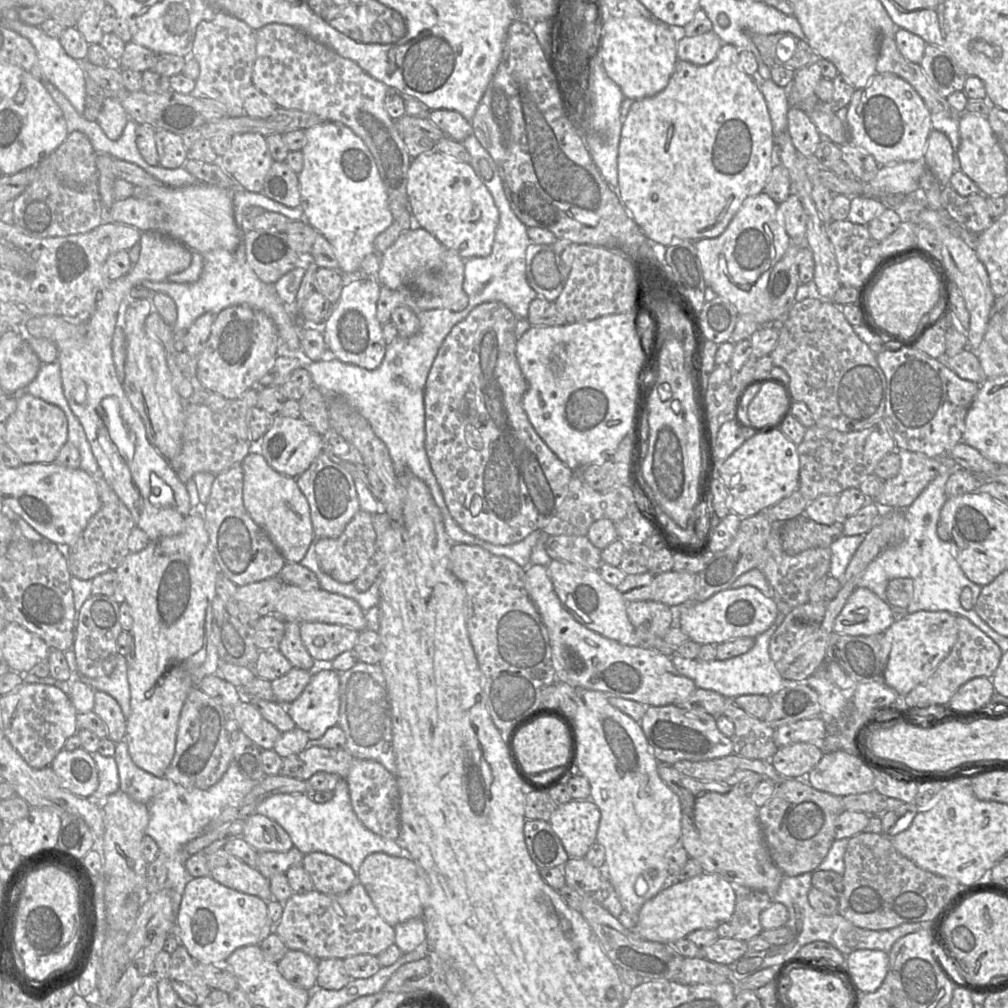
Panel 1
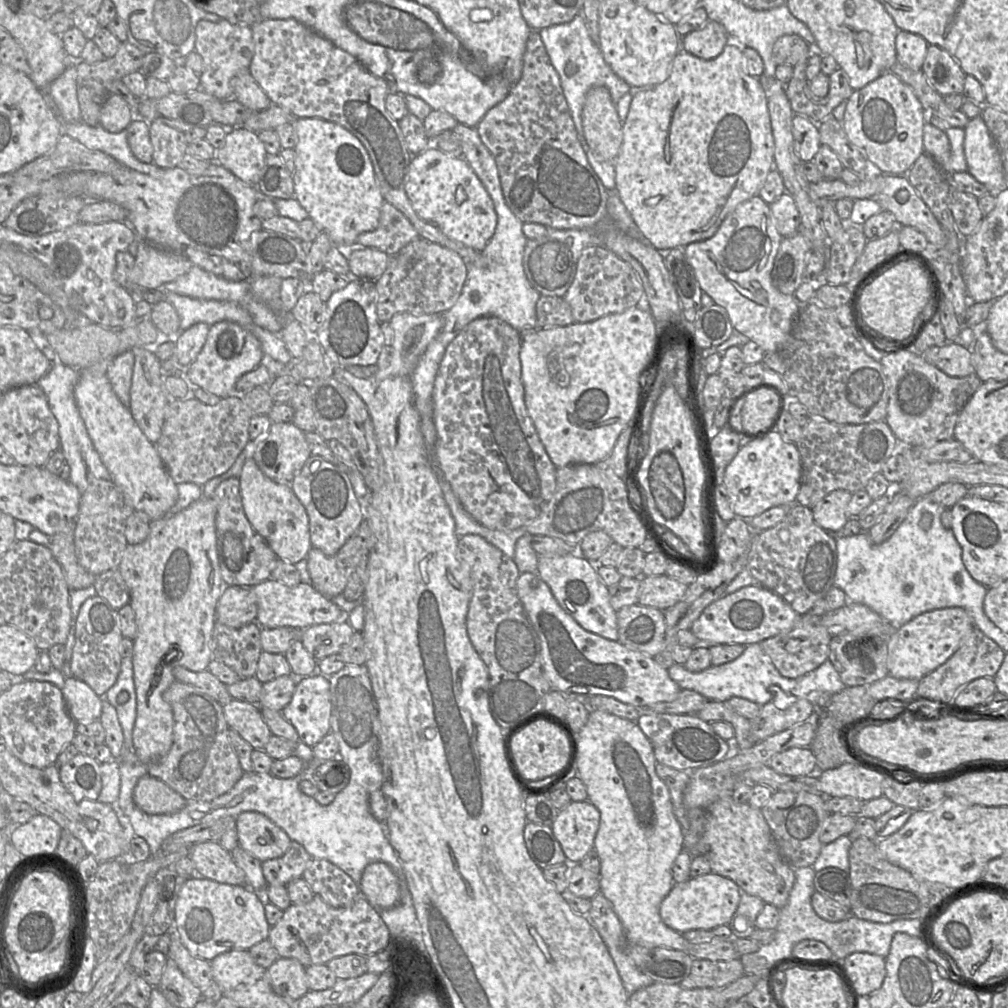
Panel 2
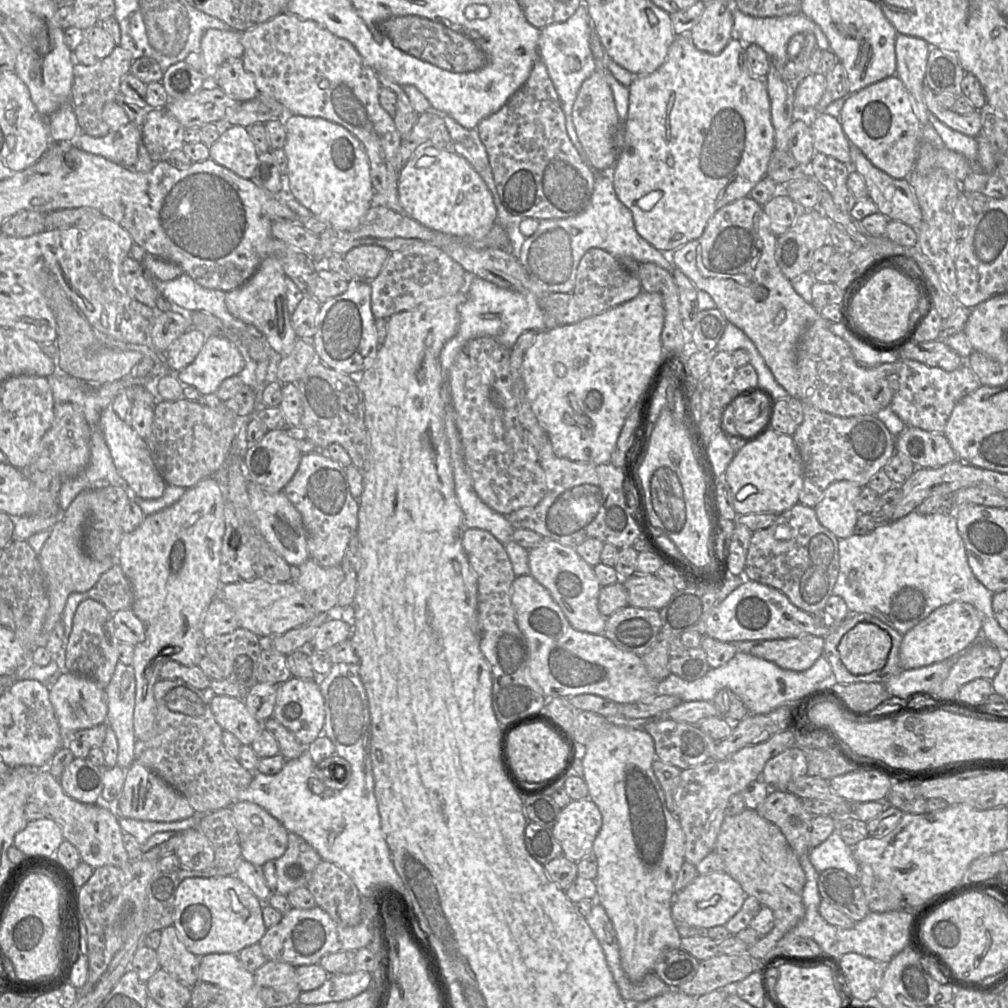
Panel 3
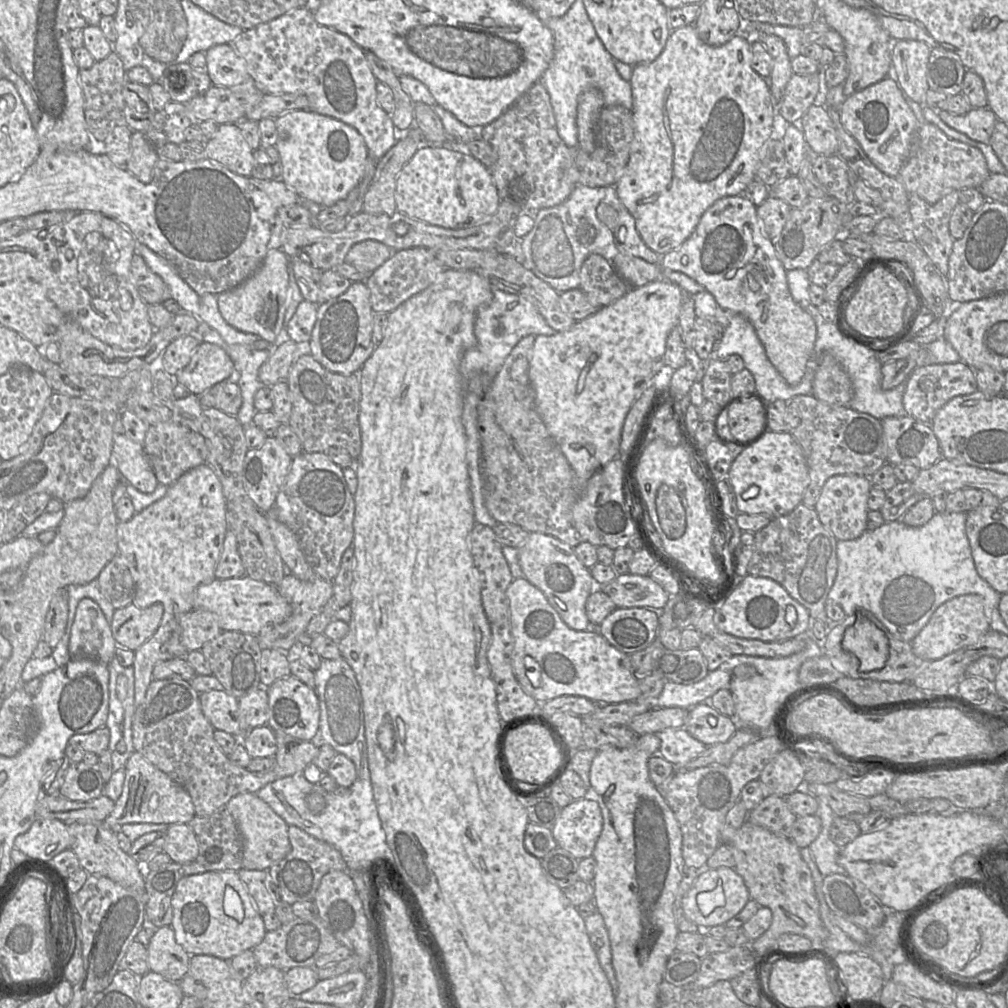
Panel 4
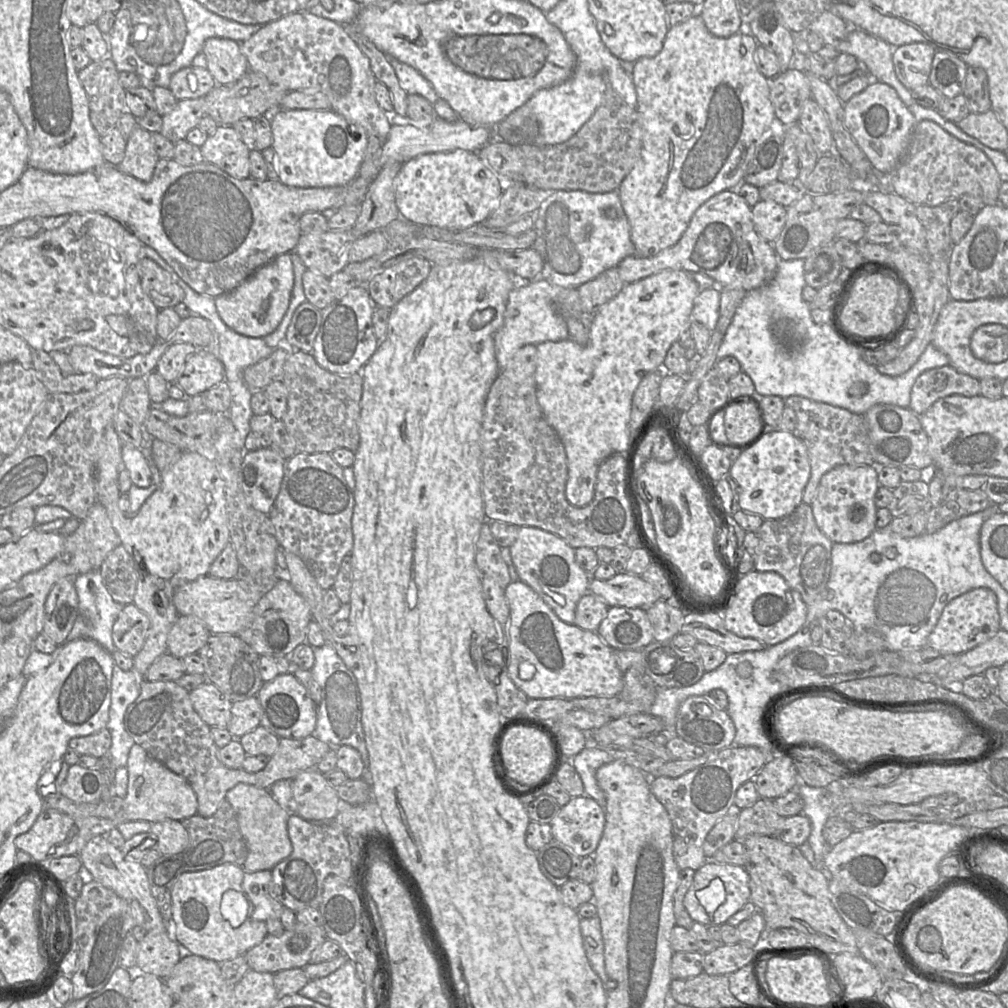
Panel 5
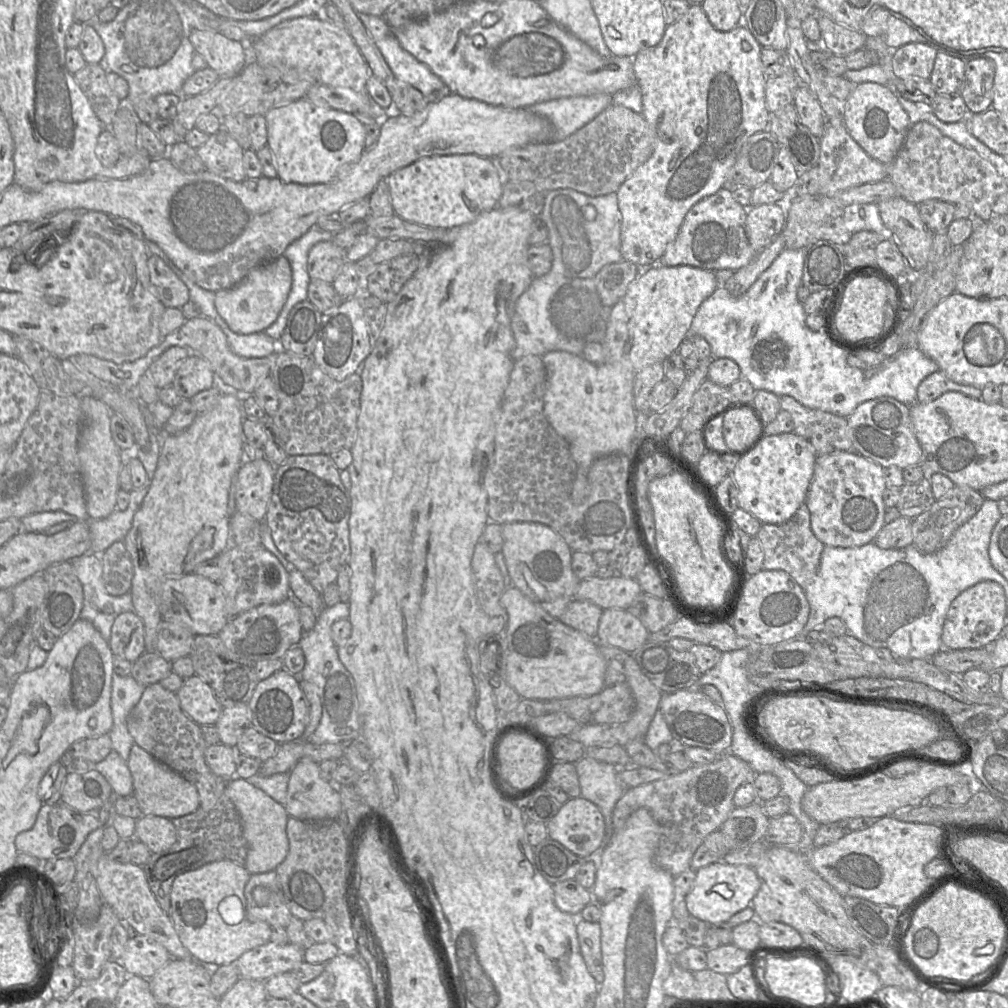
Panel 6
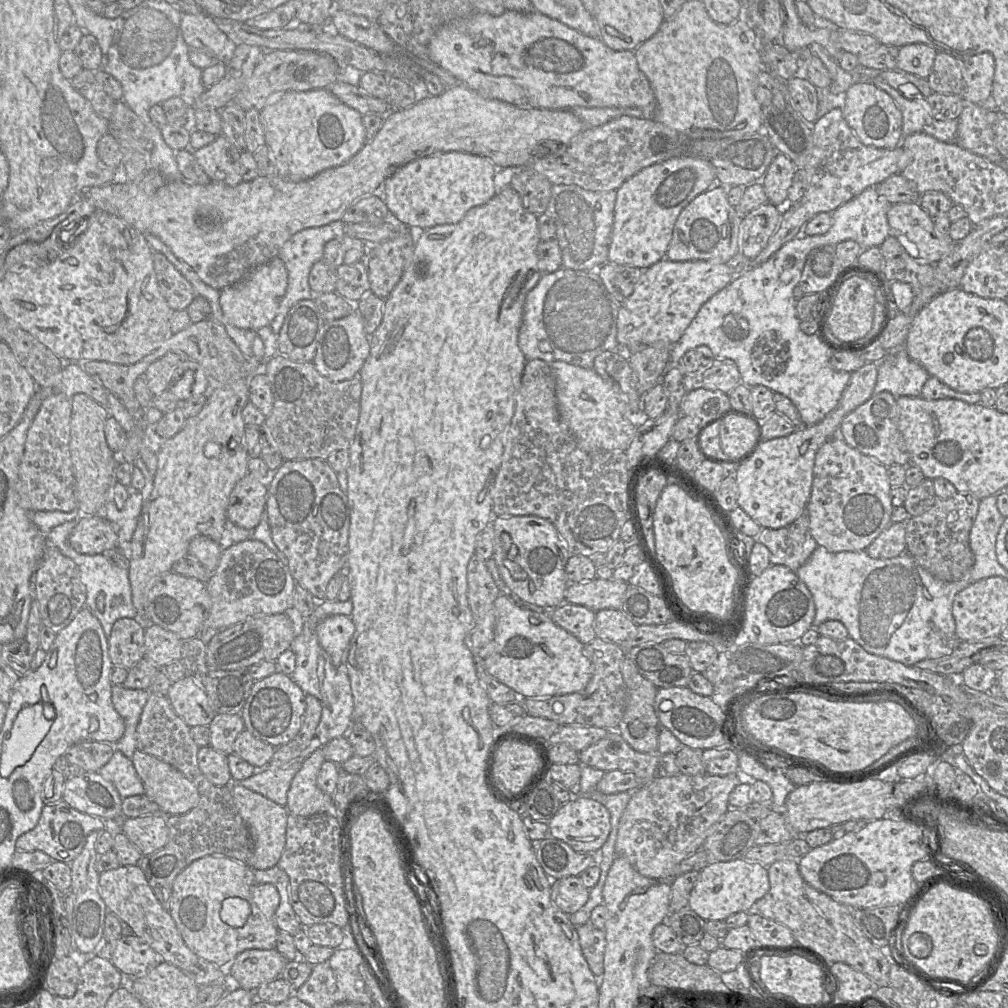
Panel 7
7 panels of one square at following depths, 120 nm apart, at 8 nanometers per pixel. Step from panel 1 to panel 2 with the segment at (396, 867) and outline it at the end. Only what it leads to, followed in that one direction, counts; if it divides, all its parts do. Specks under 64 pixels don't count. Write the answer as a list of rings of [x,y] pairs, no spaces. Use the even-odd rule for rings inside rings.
[[[373,862],[364,868],[359,890],[377,910],[390,909],[400,899],[399,878],[384,862]]]

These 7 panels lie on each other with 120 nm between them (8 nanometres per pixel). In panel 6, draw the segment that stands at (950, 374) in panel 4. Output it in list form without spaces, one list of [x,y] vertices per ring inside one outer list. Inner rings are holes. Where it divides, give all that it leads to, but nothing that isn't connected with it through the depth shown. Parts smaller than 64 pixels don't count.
[[[940,370],[927,376],[917,388],[917,402],[928,403],[948,391],[961,392],[971,398],[982,398],[982,389],[971,385],[962,385],[950,380]]]

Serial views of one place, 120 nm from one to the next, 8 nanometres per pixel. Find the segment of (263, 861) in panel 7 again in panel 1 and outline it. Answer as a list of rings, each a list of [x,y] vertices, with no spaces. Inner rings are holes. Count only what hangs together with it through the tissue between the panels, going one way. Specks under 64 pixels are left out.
[[[258,813],[245,819],[242,837],[257,852],[287,852],[293,847],[290,836],[278,823]]]

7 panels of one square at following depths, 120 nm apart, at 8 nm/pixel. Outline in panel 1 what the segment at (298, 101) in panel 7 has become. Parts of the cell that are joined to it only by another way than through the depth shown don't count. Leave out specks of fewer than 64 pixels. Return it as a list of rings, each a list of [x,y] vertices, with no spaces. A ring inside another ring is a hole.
[[[322,122],[304,132],[305,145],[301,149],[303,168],[298,174],[298,181],[305,221],[329,242],[342,274],[359,272],[363,259],[375,252],[375,238],[393,222],[389,197],[374,158],[362,139],[341,123]]]

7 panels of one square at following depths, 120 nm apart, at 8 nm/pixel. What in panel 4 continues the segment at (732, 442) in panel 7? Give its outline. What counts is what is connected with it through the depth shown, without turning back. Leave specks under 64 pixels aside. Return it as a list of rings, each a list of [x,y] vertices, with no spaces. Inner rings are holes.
[[[756,399],[735,402],[728,409],[728,424],[734,440],[754,437],[761,430],[762,420],[762,406]]]

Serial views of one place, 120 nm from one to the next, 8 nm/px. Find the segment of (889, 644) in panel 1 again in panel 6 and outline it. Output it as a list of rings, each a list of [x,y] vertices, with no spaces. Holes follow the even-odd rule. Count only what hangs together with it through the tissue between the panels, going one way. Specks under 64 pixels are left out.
[[[982,581],[963,591],[951,603],[943,625],[943,648],[961,650],[986,647],[1003,634],[1006,624],[1007,599],[1004,588],[995,581]]]

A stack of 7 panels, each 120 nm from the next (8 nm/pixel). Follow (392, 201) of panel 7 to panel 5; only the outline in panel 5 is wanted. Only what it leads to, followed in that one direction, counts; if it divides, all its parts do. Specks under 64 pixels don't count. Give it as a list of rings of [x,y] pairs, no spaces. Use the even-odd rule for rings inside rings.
[[[462,149],[414,157],[394,178],[399,216],[413,224],[439,228],[467,228],[484,222],[497,208],[505,186],[478,152]]]

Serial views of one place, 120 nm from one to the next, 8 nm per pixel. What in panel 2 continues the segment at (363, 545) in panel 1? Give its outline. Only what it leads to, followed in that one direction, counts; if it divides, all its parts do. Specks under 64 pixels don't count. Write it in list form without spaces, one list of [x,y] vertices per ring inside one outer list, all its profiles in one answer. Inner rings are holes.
[[[356,535],[350,537],[333,556],[327,556],[319,549],[311,547],[306,560],[312,586],[329,599],[343,594],[362,556],[363,540]]]

